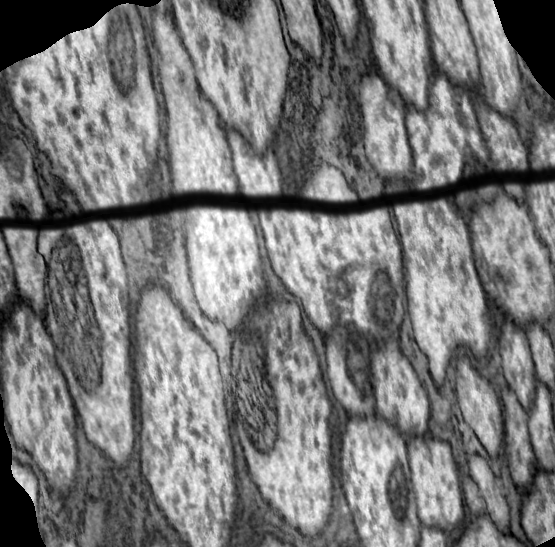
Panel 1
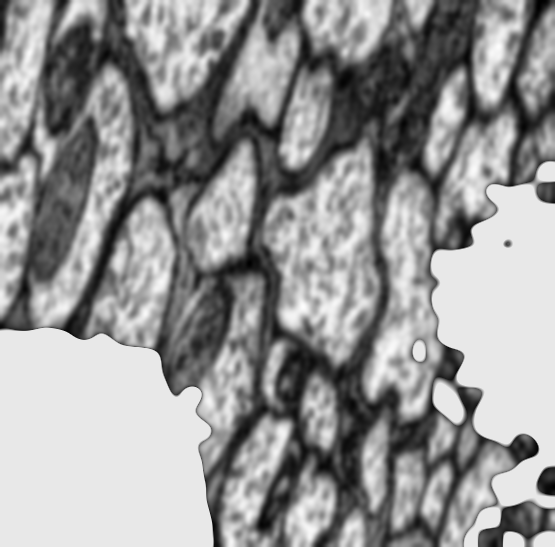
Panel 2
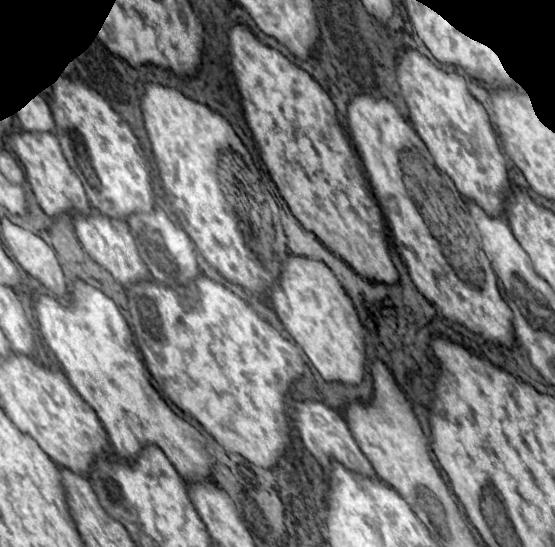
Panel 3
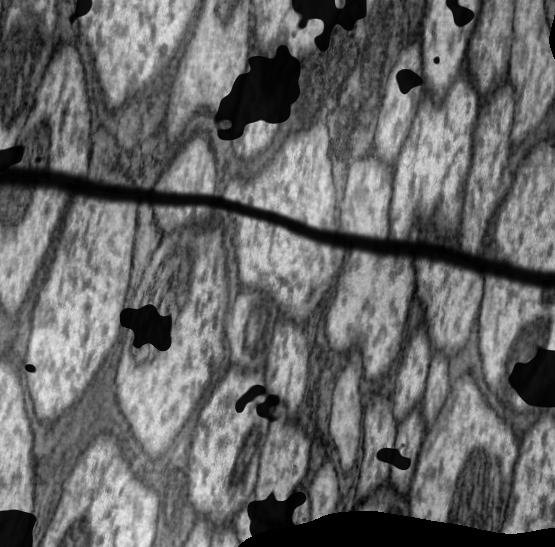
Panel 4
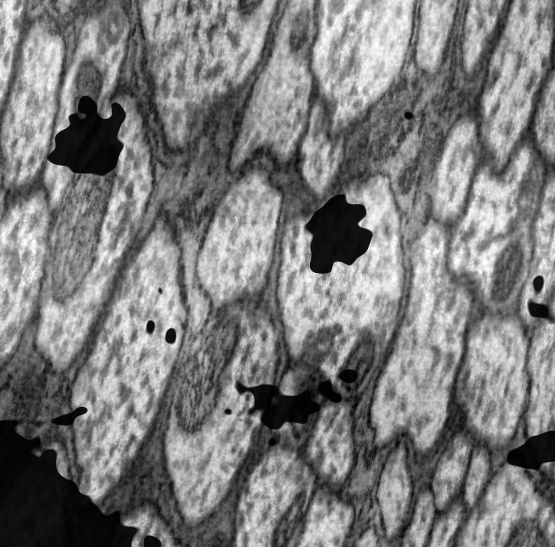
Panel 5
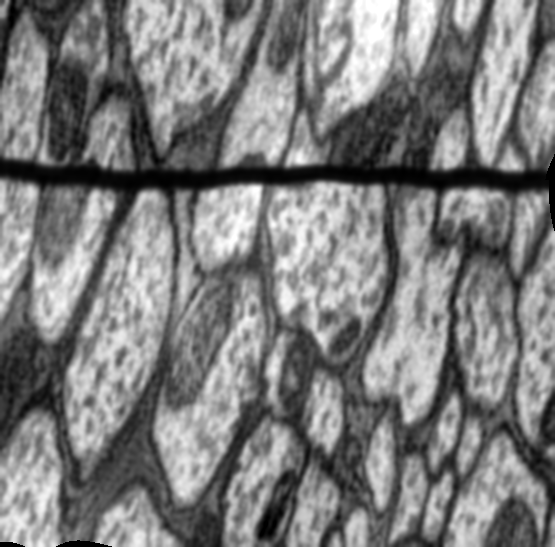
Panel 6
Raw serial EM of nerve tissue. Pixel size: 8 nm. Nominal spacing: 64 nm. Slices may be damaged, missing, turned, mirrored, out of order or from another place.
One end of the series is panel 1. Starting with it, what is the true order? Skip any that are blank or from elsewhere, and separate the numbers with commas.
1, 5, 3, 6, 4, 2

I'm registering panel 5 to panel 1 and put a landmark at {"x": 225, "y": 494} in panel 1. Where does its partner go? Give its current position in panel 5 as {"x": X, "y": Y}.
{"x": 134, "y": 451}

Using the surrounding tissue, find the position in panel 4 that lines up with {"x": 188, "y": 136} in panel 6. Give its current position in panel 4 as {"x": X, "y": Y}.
{"x": 142, "y": 97}

